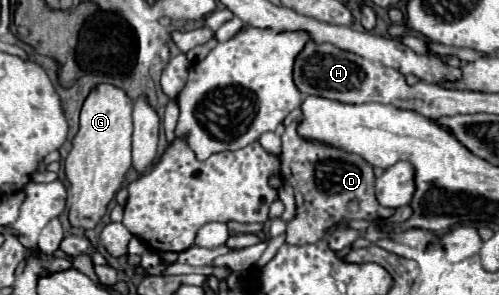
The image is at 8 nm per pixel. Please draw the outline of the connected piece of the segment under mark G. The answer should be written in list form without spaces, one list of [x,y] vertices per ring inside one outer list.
[[[98,84],[96,88],[92,88],[80,108],[80,128],[72,140],[72,150],[66,158],[66,176],[70,180],[68,218],[74,228],[94,228],[98,224],[98,220],[106,214],[110,200],[120,190],[124,174],[128,172],[128,168],[132,164],[130,138],[132,138],[132,98],[122,88],[116,88],[112,84]]]

